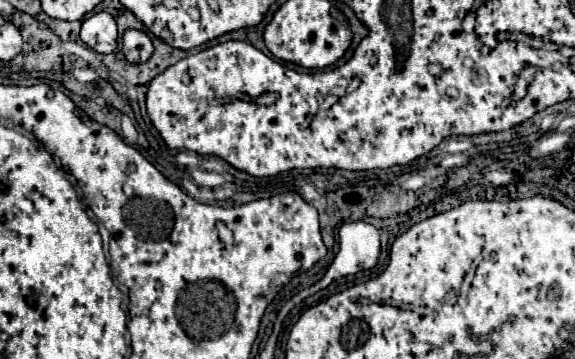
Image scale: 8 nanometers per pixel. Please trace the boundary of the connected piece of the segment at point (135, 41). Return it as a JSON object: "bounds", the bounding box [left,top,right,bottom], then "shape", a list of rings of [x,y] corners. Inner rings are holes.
{"bounds":[122,29,154,63],"shape":[[[127,29],[122,36],[122,52],[129,63],[145,63],[148,54],[154,52],[152,41],[143,31]]]}

